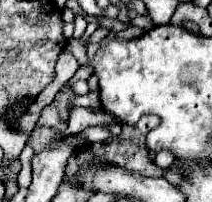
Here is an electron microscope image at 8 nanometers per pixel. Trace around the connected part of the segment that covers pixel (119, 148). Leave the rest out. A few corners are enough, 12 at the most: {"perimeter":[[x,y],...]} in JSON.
{"perimeter":[[144,115],[119,137],[77,149],[69,171],[93,155],[127,171],[161,177],[144,147],[146,134],[160,122]]}

